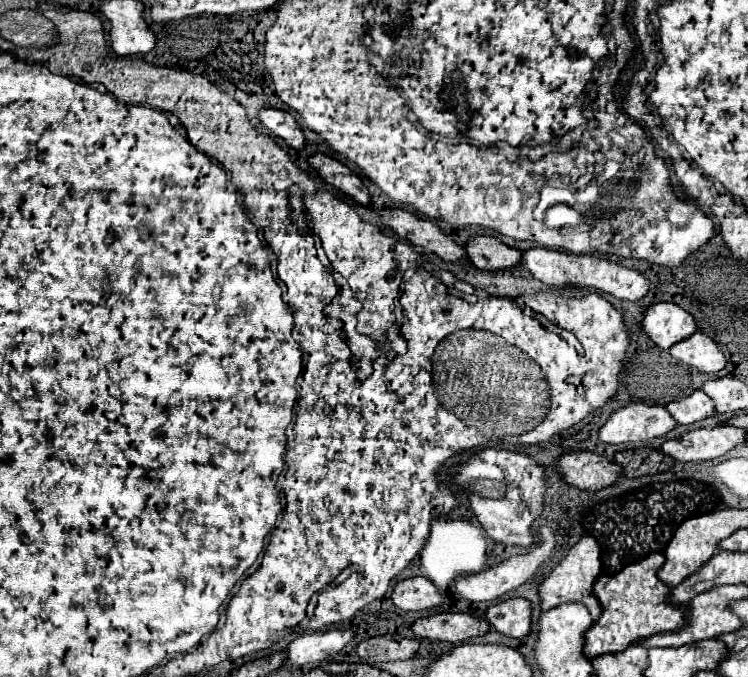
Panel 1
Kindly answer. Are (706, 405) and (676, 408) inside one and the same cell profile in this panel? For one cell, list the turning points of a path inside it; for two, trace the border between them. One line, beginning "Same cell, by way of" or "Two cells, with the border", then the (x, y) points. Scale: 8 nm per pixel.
Same cell, by way of (692, 414)

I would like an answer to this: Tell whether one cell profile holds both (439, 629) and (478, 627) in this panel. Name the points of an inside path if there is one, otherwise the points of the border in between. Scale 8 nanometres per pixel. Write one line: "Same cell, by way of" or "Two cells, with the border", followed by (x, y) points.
Same cell, by way of (458, 632)

